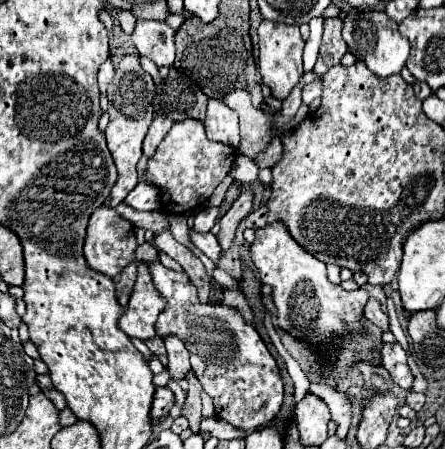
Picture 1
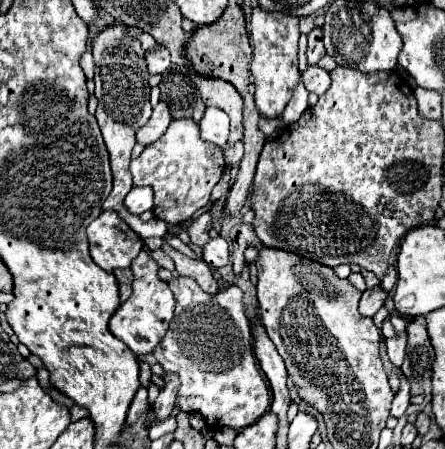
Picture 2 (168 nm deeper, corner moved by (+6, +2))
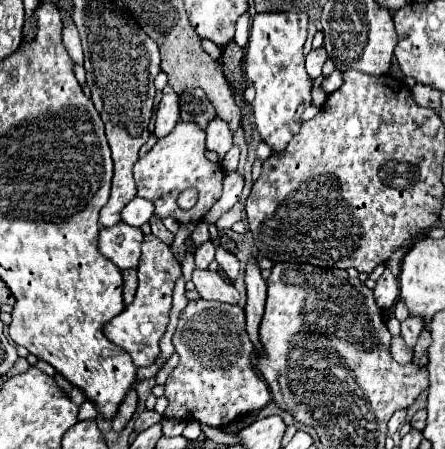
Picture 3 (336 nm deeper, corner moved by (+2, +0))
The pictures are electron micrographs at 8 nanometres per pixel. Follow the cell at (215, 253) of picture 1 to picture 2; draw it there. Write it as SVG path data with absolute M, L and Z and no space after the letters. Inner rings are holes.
M222 237L210 239L204 249L202 249L202 257L208 265L212 265L214 269L224 267L228 263L228 243Z

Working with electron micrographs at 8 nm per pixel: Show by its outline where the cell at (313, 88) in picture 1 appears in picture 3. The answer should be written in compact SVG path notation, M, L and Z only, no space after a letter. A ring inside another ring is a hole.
M334 71L334 73L330 73L330 75L324 77L324 81L322 81L322 89L324 89L326 93L332 93L332 91L340 89L342 83L344 83L342 73L340 73L340 71Z

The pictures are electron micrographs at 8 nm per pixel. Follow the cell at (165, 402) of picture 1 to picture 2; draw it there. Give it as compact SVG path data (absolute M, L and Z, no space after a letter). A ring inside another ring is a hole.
M142 387L142 389L138 389L138 393L136 393L134 399L132 399L132 405L130 405L126 423L128 423L128 425L136 423L138 417L140 417L142 413L148 413L148 411L152 411L152 403L148 401L148 391L146 391L146 387Z

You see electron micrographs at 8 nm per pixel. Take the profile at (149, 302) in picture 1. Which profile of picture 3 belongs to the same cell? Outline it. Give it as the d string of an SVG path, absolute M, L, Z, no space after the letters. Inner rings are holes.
M144 235L142 243L142 259L138 265L138 291L132 301L120 315L116 315L112 321L106 323L104 335L110 339L114 345L122 347L134 361L136 367L148 367L152 365L158 355L158 343L166 331L168 325L168 315L172 309L172 291L176 285L176 279L182 275L182 267L170 247L162 243L158 237Z

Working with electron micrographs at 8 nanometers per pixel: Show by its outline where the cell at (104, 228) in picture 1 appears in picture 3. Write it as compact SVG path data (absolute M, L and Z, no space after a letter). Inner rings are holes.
M118 223L114 227L100 229L98 247L104 257L108 257L114 265L118 265L120 269L130 269L138 267L142 239L144 235L140 229L126 223Z

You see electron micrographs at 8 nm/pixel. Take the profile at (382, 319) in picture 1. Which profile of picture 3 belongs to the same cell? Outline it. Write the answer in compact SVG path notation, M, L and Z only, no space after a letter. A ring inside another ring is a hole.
M386 269L376 281L374 297L382 309L390 309L398 301L398 279L390 273L390 269Z

